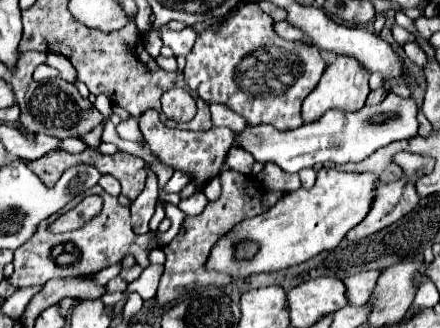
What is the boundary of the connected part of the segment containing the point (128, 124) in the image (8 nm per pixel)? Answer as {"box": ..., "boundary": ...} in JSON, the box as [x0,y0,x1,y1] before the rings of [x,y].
{"box":[116,116,142,141],"boundary":[[[131,116],[126,121],[120,121],[116,125],[116,133],[120,135],[120,139],[126,139],[126,141],[136,141],[136,139],[142,139],[140,131],[138,131],[138,119],[134,119]]]}

